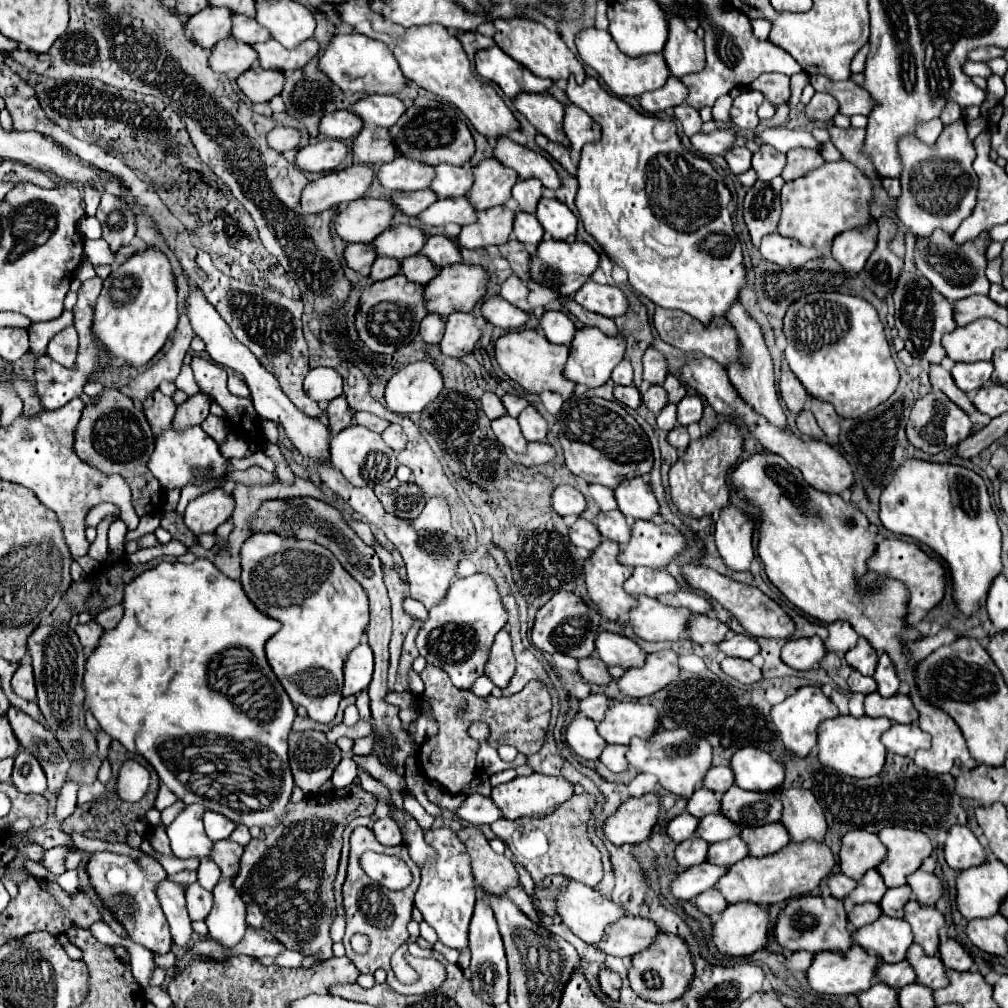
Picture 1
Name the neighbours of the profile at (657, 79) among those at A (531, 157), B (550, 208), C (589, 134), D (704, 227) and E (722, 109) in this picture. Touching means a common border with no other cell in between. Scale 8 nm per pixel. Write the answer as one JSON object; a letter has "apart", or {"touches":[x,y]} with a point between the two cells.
{"A":"apart","B":"apart","C":"apart","D":{"touches":[615,93]},"E":"apart"}

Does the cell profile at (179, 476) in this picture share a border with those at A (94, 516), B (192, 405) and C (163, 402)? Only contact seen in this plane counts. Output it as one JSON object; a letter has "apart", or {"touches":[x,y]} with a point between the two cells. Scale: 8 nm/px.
{"A":"apart","B":{"touches":[185,427]},"C":{"touches":[163,431]}}

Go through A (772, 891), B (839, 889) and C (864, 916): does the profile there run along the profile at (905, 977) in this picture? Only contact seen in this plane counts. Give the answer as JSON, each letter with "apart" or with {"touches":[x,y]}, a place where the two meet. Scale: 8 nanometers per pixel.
{"A":"apart","B":"apart","C":"apart"}

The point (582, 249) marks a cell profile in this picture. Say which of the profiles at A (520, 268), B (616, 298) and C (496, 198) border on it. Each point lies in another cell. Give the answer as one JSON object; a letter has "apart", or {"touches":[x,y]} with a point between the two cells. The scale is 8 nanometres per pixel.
{"A":{"touches":[529,267]},"B":{"touches":[581,287]},"C":"apart"}

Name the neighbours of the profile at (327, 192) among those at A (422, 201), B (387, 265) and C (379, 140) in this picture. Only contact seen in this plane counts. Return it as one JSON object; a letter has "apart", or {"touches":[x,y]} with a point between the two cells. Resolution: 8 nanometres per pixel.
{"A":"apart","B":"apart","C":{"touches":[364,164]}}

